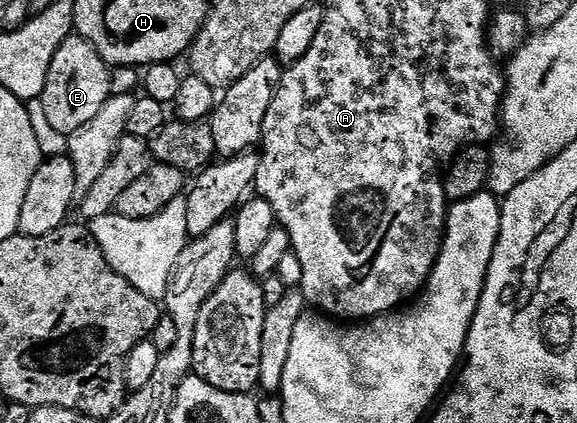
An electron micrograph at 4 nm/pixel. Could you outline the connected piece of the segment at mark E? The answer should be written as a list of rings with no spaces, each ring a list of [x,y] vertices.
[[[71,34],[56,50],[52,66],[48,66],[48,82],[40,97],[40,105],[46,111],[46,120],[58,132],[72,134],[83,128],[107,102],[112,95],[110,91],[111,65],[90,45],[84,37]]]

